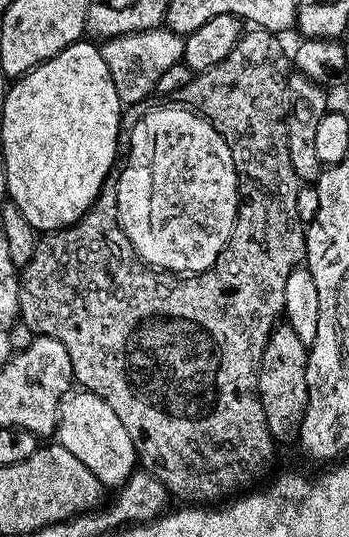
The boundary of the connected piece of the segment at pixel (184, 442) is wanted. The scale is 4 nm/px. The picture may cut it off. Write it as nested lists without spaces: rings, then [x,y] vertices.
[[[249,29],[241,36],[241,40],[231,49],[231,53],[227,53],[227,57],[223,57],[223,61],[219,61],[219,65],[215,65],[211,69],[194,74],[192,81],[187,85],[183,85],[183,89],[179,89],[176,93],[176,98],[180,100],[186,108],[190,108],[203,116],[209,124],[223,137],[223,141],[227,141],[227,145],[231,149],[231,157],[235,161],[235,169],[237,170],[237,189],[239,192],[239,206],[238,217],[233,226],[233,232],[229,238],[229,243],[221,251],[220,257],[203,272],[190,274],[188,277],[178,277],[173,273],[166,273],[163,270],[156,270],[149,266],[148,263],[142,262],[137,251],[133,248],[131,241],[126,237],[123,229],[119,223],[119,205],[117,204],[117,179],[110,177],[105,180],[101,187],[101,192],[95,197],[95,201],[91,205],[91,209],[87,209],[87,213],[83,213],[83,217],[79,217],[79,221],[75,221],[71,226],[64,227],[61,231],[51,231],[42,234],[38,238],[35,247],[35,257],[31,257],[31,261],[26,267],[20,268],[19,278],[21,284],[19,285],[19,309],[21,310],[19,319],[27,325],[27,329],[31,329],[34,336],[46,335],[55,341],[59,341],[59,345],[63,345],[63,349],[67,349],[67,353],[71,357],[71,365],[73,366],[73,377],[78,388],[95,393],[99,397],[103,397],[103,401],[107,401],[107,405],[111,405],[111,410],[115,412],[115,417],[119,417],[119,421],[123,421],[123,429],[127,429],[127,433],[131,433],[131,441],[137,450],[137,461],[140,470],[151,473],[168,489],[170,496],[177,495],[189,505],[213,505],[218,501],[224,500],[226,497],[232,496],[234,493],[244,492],[246,489],[252,488],[256,479],[261,479],[269,471],[269,466],[273,463],[273,447],[275,448],[275,441],[271,437],[271,433],[267,429],[267,417],[263,417],[263,405],[259,401],[259,393],[257,392],[257,370],[261,364],[263,351],[269,340],[269,335],[273,328],[278,326],[279,320],[282,318],[285,310],[285,294],[287,293],[287,277],[291,277],[291,273],[305,258],[305,227],[303,226],[303,219],[301,223],[301,211],[297,208],[297,187],[299,188],[299,180],[295,169],[291,169],[291,153],[287,153],[287,104],[285,102],[285,94],[287,93],[287,81],[291,74],[291,59],[287,54],[287,47],[280,43],[278,36],[271,31],[262,31],[260,29]]]

